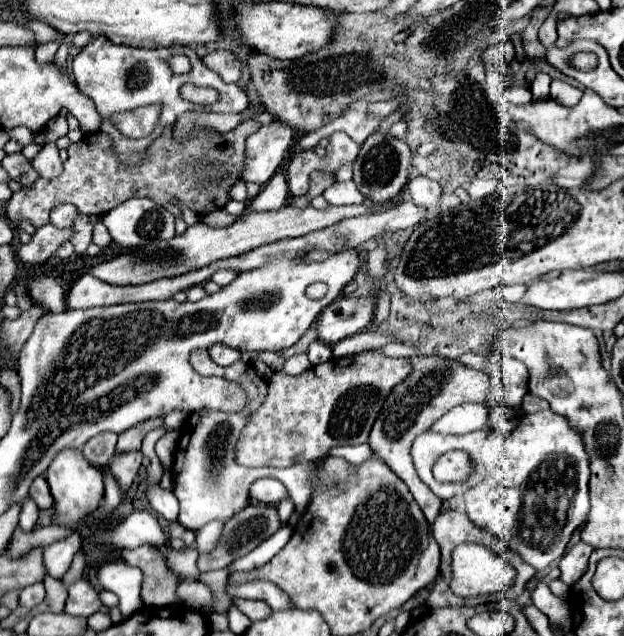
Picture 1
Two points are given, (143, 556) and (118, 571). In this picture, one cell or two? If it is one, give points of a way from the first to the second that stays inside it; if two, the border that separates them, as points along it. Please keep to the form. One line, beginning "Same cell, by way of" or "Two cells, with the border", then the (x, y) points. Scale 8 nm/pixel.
Two cells, with the border (113, 559), (124, 560), (127, 564), (141, 569), (143, 573), (141, 598), (144, 605)

